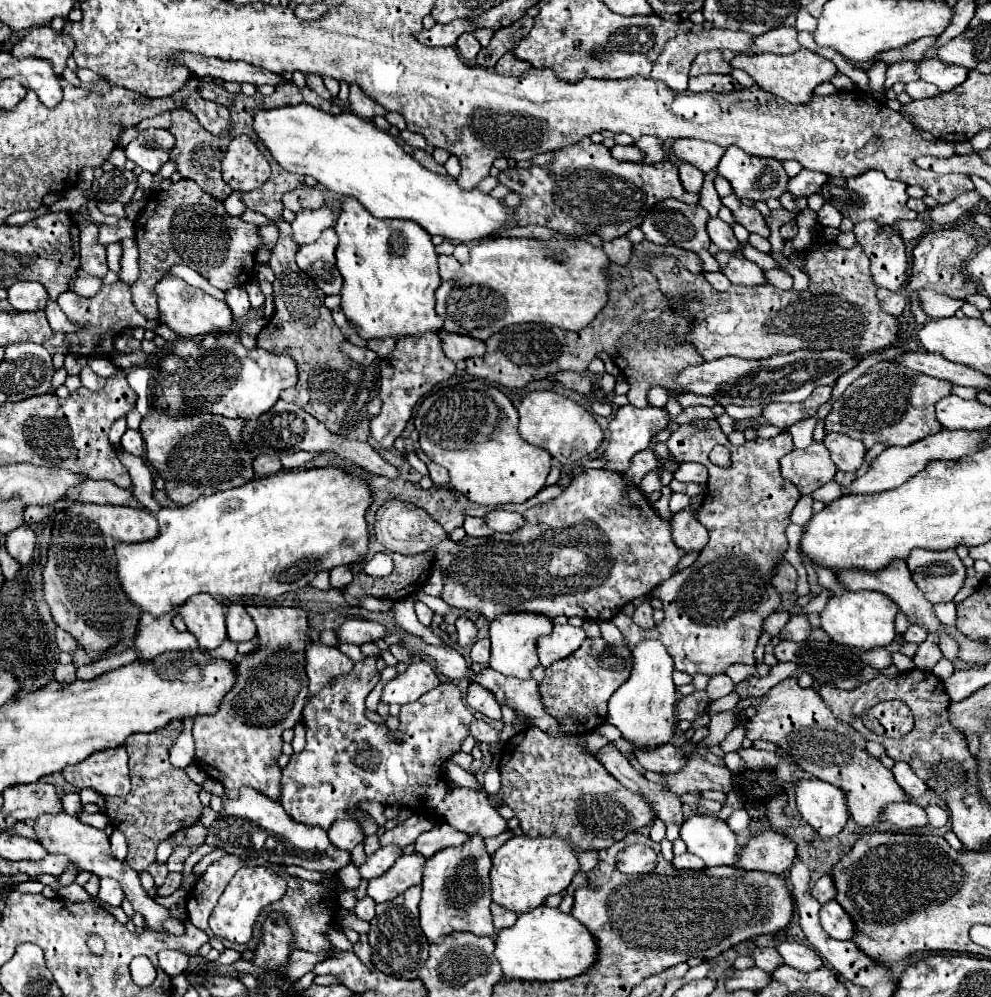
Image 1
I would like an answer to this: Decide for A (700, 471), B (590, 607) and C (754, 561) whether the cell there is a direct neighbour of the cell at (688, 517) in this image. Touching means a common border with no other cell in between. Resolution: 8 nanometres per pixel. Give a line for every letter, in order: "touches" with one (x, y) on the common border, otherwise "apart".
A: apart
B: touches (672, 538)
C: touches (703, 526)

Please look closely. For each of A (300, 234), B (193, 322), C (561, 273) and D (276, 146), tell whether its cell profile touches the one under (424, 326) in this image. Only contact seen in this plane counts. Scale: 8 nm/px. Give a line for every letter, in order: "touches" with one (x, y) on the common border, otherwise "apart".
A: touches (336, 218)
B: apart
C: touches (435, 305)
D: touches (386, 219)

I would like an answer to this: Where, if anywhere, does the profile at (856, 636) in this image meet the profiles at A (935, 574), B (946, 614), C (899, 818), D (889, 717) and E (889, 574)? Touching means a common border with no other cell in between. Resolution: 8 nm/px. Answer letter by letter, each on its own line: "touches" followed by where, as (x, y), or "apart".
A: apart
B: apart
C: apart
D: apart
E: touches (877, 592)

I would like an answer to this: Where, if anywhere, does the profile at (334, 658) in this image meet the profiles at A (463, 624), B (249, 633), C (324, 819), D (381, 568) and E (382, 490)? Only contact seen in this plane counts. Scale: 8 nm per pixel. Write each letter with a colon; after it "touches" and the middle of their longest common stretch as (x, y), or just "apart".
A: apart
B: apart
C: touches (333, 678)
D: apart
E: apart

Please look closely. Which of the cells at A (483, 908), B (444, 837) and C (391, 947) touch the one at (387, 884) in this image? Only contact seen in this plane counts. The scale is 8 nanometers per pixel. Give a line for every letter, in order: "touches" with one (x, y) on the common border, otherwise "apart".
A: touches (421, 871)
B: touches (420, 854)
C: touches (398, 894)

